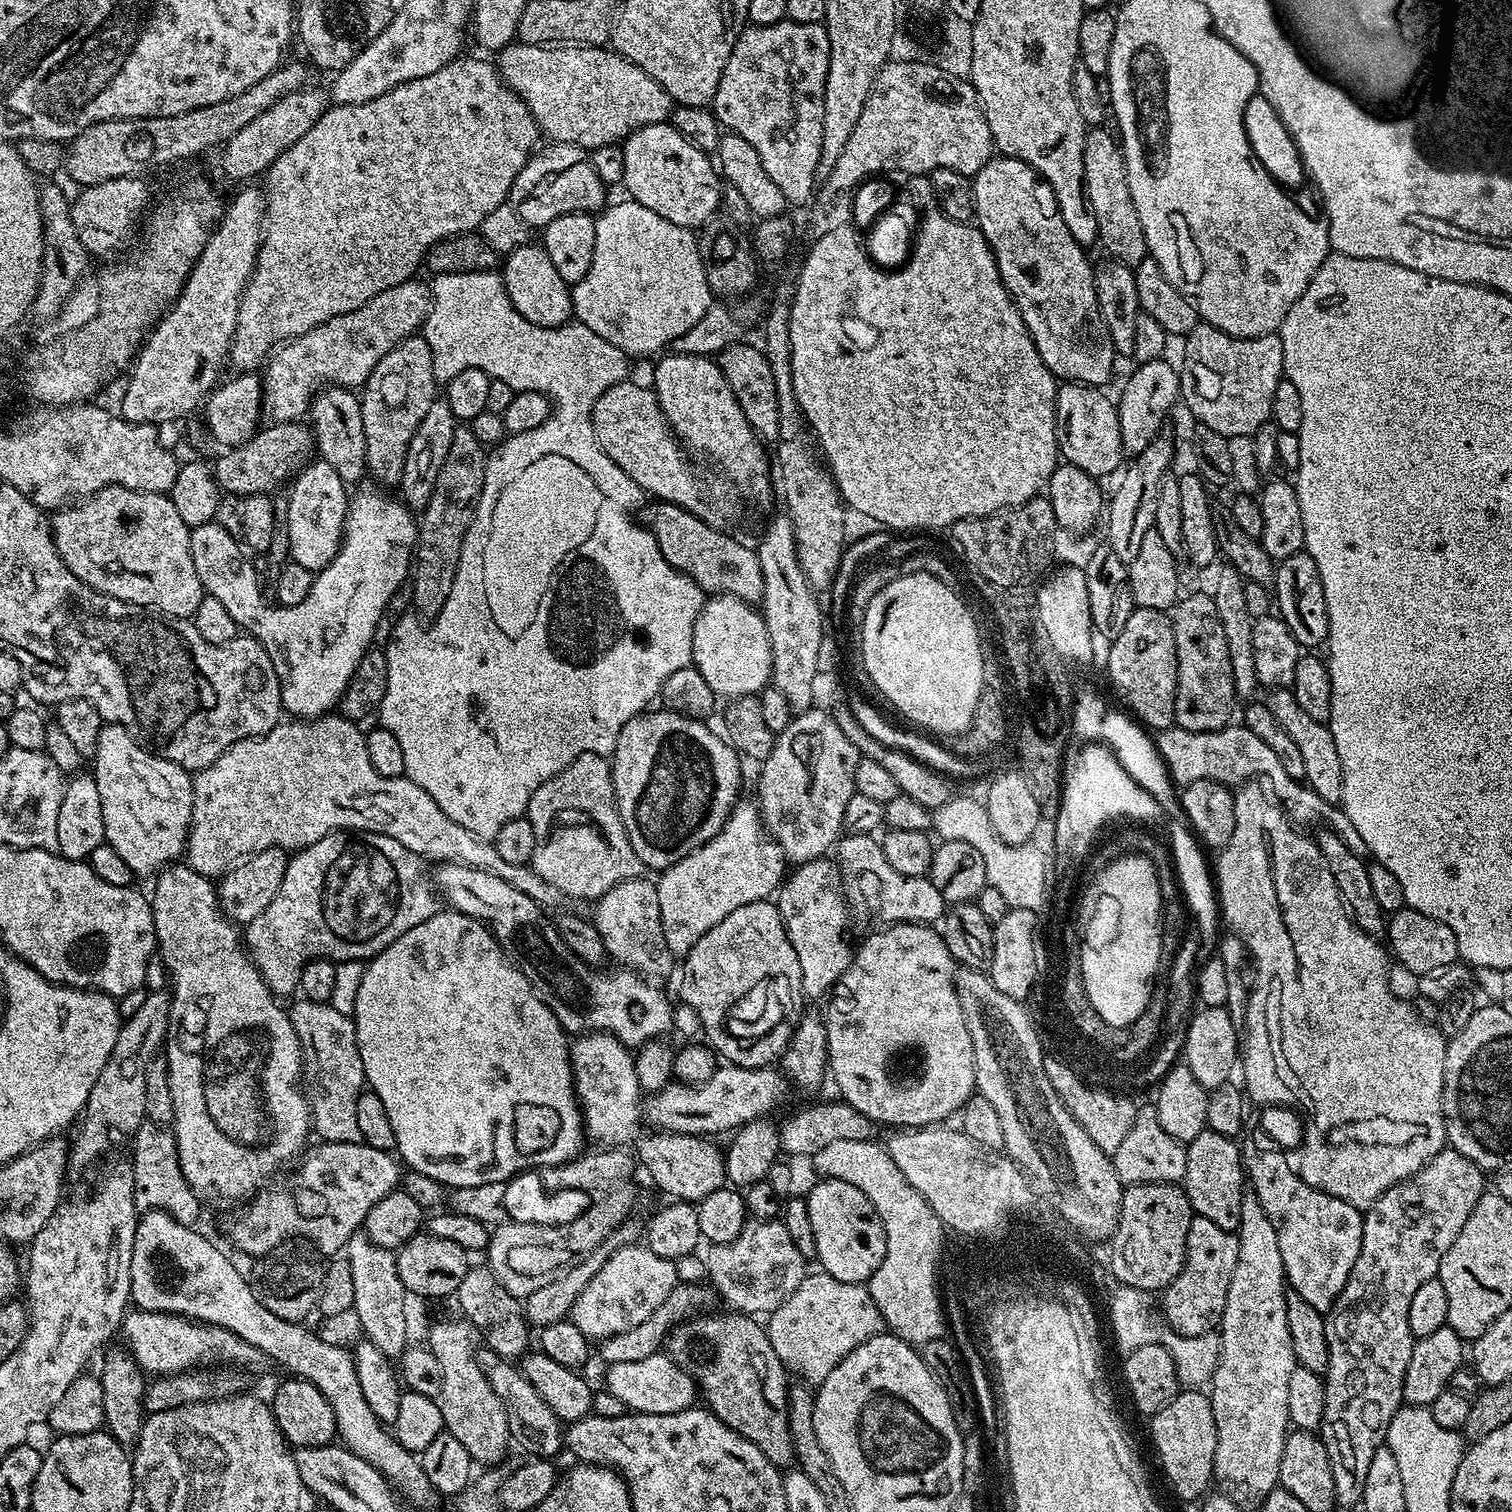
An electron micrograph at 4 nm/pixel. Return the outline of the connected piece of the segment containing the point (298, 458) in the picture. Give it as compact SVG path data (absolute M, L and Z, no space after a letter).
M304 422L269 423L261 427L246 443L221 452L224 453L214 460L214 471L216 480L225 493L233 492L237 498L266 496L283 489L280 487L284 483L285 487L313 459L314 437L311 427Z

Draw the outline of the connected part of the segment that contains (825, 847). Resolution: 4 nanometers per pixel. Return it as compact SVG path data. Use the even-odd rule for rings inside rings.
M819 706L793 715L786 730L778 733L774 750L770 750L770 754L759 765L760 781L756 784L756 792L760 795L760 819L789 861L796 860L792 862L801 865L807 860L827 857L833 851L842 836L842 814L846 814L846 805L856 793L854 770L858 770L860 758L854 743L842 734L835 715L831 711L823 712Z

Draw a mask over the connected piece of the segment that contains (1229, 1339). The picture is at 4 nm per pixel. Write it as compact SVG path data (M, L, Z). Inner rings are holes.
M1248 1190L1243 1193L1240 1202L1240 1227L1238 1229L1238 1262L1234 1266L1234 1274L1230 1278L1230 1286L1228 1287L1228 1297L1226 1298L1226 1306L1224 1307L1224 1318L1218 1325L1218 1337L1220 1341L1220 1354L1217 1362L1217 1368L1210 1381L1208 1397L1211 1402L1211 1409L1214 1410L1214 1422L1216 1426L1216 1444L1215 1444L1215 1466L1213 1475L1218 1480L1226 1480L1228 1482L1244 1482L1249 1490L1258 1494L1258 1496L1267 1495L1277 1487L1280 1477L1280 1466L1282 1460L1282 1450L1285 1449L1285 1438L1288 1433L1290 1424L1289 1414L1289 1384L1292 1369L1297 1367L1296 1355L1292 1353L1292 1343L1290 1342L1290 1330L1286 1326L1286 1277L1284 1274L1284 1263L1282 1262L1282 1254L1278 1250L1278 1234L1274 1234L1274 1226L1270 1222L1270 1218L1266 1218L1266 1210L1262 1210L1260 1200L1255 1192Z

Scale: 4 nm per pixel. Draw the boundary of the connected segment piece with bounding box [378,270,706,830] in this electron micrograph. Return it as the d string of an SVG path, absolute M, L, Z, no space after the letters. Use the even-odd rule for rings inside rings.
M499 271L446 274L436 276L433 281L430 284L432 308L428 311L422 332L434 358L437 385L447 385L448 380L454 378L454 374L462 374L464 368L480 368L492 379L506 382L513 393L541 392L550 401L550 411L548 417L534 430L526 430L517 436L509 435L505 444L491 449L485 466L481 496L476 502L472 521L462 542L457 576L446 604L431 621L432 629L429 632L424 632L421 636L416 632L408 632L405 636L396 632L388 648L383 649L384 657L388 659L388 685L378 709L378 724L379 727L390 730L394 738L398 738L406 762L404 775L422 786L422 790L426 790L426 794L430 794L430 798L438 802L438 807L442 809L442 814L446 814L446 818L458 822L458 826L463 828L495 830L506 826L506 822L514 818L524 816L534 790L538 790L542 782L554 778L554 774L566 770L566 766L570 766L574 758L587 752L611 757L618 746L618 734L622 734L622 726L626 726L630 718L645 711L651 705L648 704L651 700L655 701L659 697L662 682L666 682L666 678L670 678L674 670L682 670L691 665L694 622L700 609L704 607L706 594L689 576L674 570L674 566L670 566L670 562L662 558L662 550L658 550L658 542L651 532L634 519L633 513L632 516L628 513L628 508L635 509L641 503L640 488L611 460L606 450L602 450L594 434L594 402L610 386L629 379L630 358L627 354L618 350L618 346L610 346L606 338L594 334L590 326L579 322L560 324L556 328L543 328L534 322L526 322L526 318L522 318L522 314L514 310L514 302L510 302L506 294L504 277Z

